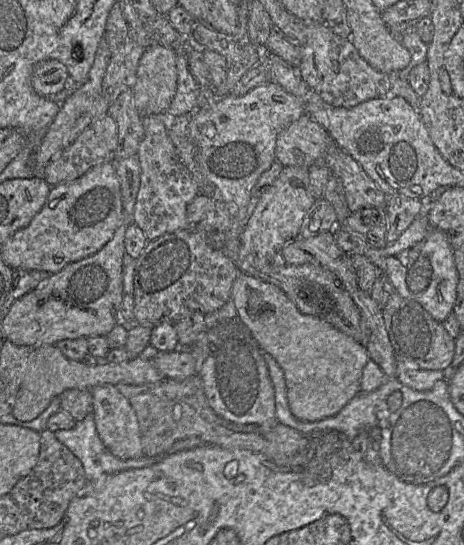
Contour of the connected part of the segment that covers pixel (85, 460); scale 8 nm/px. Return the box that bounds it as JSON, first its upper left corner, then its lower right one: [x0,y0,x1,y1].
[54,413,166,482]

